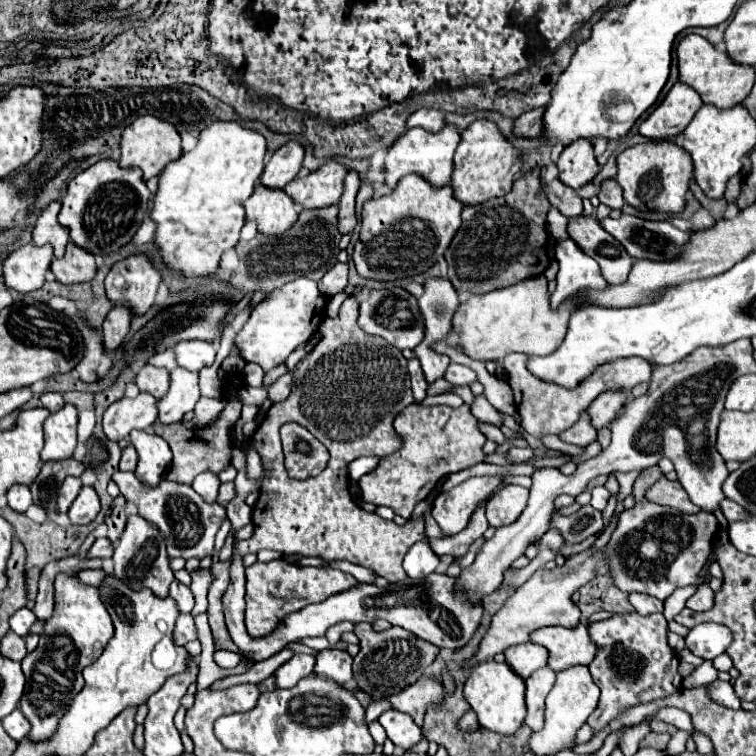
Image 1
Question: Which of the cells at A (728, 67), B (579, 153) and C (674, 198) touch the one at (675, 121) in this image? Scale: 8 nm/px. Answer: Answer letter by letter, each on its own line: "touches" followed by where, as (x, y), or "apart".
A: touches (693, 89)
B: apart
C: touches (662, 139)

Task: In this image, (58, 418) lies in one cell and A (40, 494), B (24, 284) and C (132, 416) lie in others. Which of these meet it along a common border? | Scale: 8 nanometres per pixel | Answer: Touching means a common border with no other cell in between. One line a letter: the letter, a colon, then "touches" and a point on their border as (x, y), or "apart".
A: touches (57, 460)
B: apart
C: apart

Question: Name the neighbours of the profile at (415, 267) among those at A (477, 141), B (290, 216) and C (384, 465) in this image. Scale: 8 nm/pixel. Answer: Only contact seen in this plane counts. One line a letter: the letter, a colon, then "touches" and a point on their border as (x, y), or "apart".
A: touches (455, 196)
B: apart
C: apart

